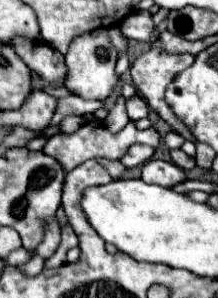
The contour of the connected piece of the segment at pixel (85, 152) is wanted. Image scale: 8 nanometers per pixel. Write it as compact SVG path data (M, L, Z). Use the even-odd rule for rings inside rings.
M88 121L84 123L78 131L74 133L58 133L54 137L48 137L48 143L44 147L44 153L58 159L66 171L72 171L74 167L78 167L80 163L88 161L88 159L94 159L94 157L104 157L104 159L120 159L126 149L134 143L144 143L144 145L150 145L150 147L158 147L160 143L160 135L154 131L154 129L146 129L146 131L140 131L136 129L134 121L128 121L128 125L118 133L118 135L112 135L104 125L102 121Z

